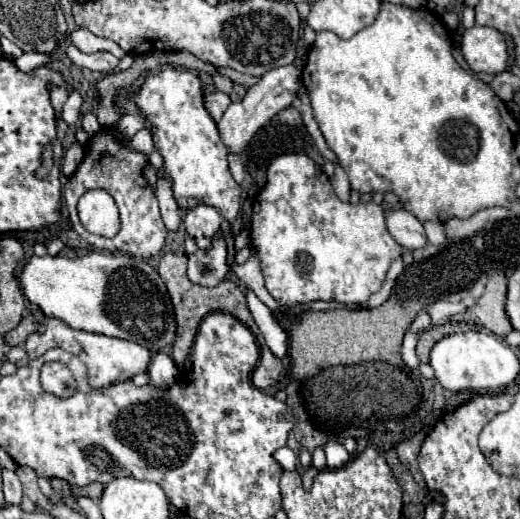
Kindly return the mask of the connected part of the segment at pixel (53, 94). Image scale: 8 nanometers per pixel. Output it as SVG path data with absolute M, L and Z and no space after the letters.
M47 85L47 89L49 89L51 105L53 105L53 109L59 113L61 107L63 107L63 103L67 101L67 91L65 91L63 87L59 87L59 85Z

